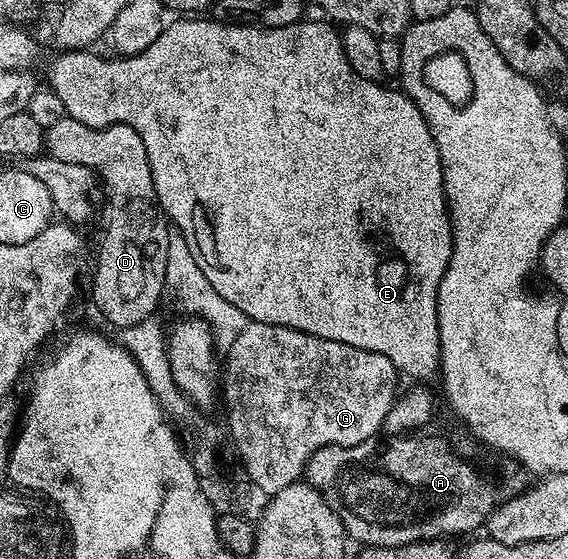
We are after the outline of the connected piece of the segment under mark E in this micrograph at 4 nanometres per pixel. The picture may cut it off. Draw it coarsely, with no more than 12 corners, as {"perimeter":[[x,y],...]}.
{"perimeter":[[329,21],[62,50],[247,320],[429,383],[440,152]]}

